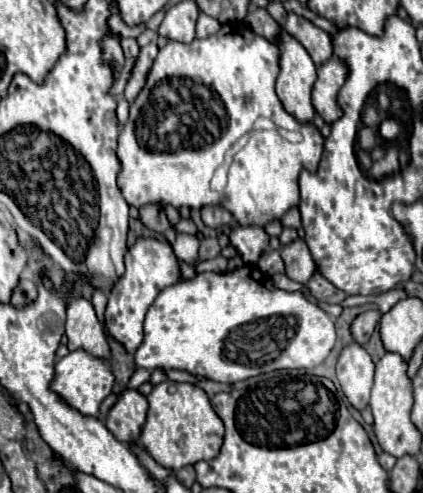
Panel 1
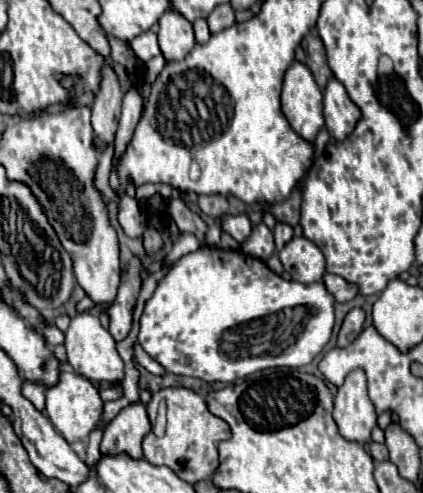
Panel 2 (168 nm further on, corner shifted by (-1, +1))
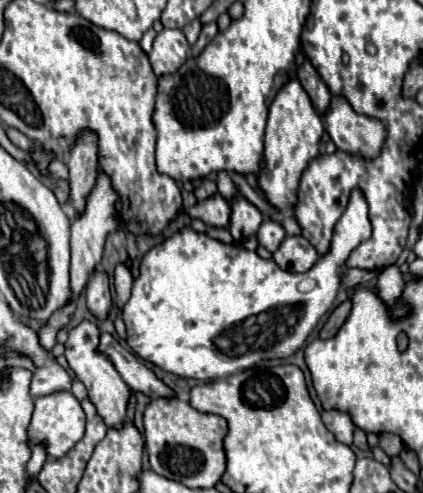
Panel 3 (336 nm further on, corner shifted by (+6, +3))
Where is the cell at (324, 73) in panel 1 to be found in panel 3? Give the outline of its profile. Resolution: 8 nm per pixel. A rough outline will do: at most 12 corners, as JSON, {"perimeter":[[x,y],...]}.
{"perimeter":[[332,98],[324,120],[340,150],[366,160],[380,154],[380,120]]}

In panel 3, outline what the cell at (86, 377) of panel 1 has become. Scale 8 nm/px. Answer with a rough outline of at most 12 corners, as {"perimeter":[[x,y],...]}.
{"perimeter":[[72,392],[36,398],[28,446],[64,456],[84,436]]}

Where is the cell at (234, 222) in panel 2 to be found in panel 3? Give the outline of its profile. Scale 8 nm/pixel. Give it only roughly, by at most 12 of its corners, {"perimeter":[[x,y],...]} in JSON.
{"perimeter":[[216,192],[188,208],[191,219],[228,228],[230,204]]}

